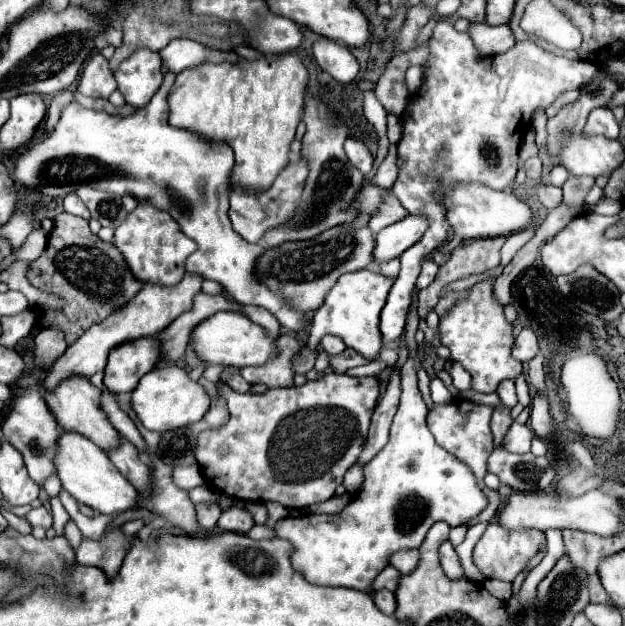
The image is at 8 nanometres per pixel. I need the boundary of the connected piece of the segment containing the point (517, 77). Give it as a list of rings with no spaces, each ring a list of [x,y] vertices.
[[[439,20],[433,36],[431,36],[431,56],[423,66],[425,72],[425,82],[417,94],[411,96],[409,106],[405,108],[401,120],[403,120],[403,138],[397,144],[399,156],[405,158],[405,166],[399,170],[397,182],[391,188],[393,194],[401,200],[403,208],[409,214],[425,214],[429,218],[429,228],[423,234],[423,238],[411,246],[407,252],[401,256],[401,270],[397,280],[393,282],[387,302],[381,310],[381,334],[383,342],[389,344],[403,334],[405,326],[405,316],[407,308],[411,304],[411,292],[415,288],[415,280],[421,268],[421,262],[435,250],[443,246],[443,242],[449,236],[449,224],[445,220],[445,208],[441,204],[443,188],[463,180],[463,182],[479,182],[485,184],[493,190],[507,190],[517,174],[517,168],[521,166],[519,160],[519,144],[529,128],[529,120],[535,108],[543,106],[547,108],[559,94],[567,90],[579,90],[585,86],[597,72],[597,66],[585,60],[569,60],[561,58],[555,54],[545,52],[539,48],[535,42],[517,42],[515,48],[501,56],[491,56],[491,58],[481,58],[475,52],[475,46],[467,32],[457,32],[449,20]]]

